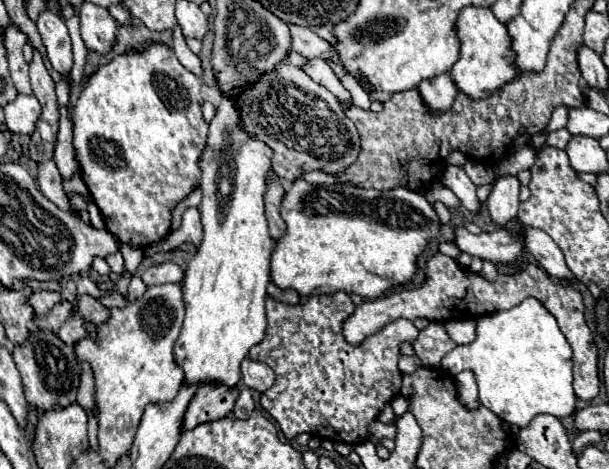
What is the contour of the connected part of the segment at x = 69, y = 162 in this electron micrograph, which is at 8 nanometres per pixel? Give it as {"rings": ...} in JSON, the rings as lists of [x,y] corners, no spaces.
{"rings":[[[62,77],[62,81],[56,85],[56,95],[60,103],[60,129],[58,129],[58,143],[54,149],[54,161],[64,179],[68,179],[78,169],[72,145],[72,121],[68,111],[68,81],[70,81],[68,77]]]}

